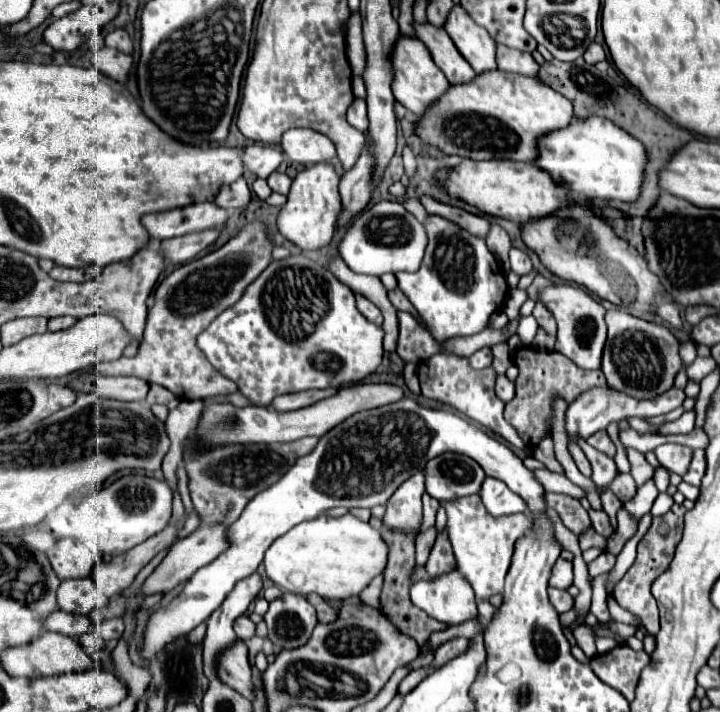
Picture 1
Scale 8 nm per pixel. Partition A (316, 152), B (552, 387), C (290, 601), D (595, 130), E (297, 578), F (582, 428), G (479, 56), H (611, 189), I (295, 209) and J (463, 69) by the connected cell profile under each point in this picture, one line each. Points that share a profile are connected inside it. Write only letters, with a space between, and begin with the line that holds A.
A
B
C
D H
E
F
G
I
J

